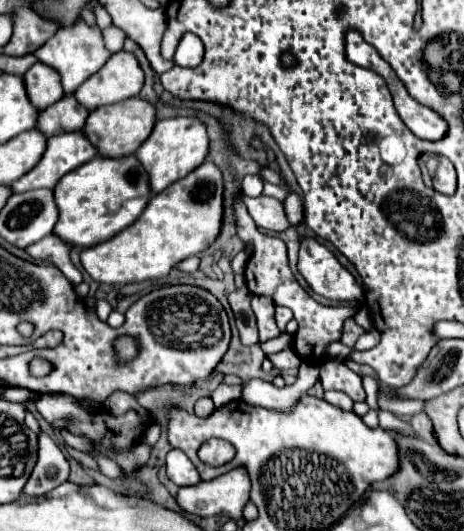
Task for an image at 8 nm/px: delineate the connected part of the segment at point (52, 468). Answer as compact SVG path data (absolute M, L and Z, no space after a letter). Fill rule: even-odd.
M41 431L39 433L39 459L25 485L25 493L39 495L49 493L69 477L69 463L53 439Z

